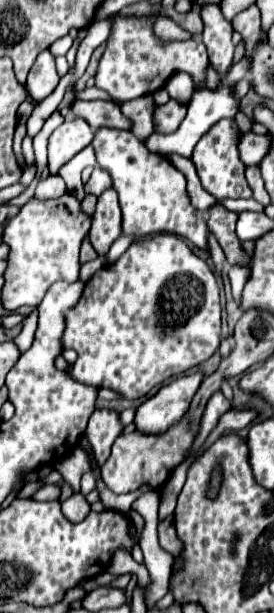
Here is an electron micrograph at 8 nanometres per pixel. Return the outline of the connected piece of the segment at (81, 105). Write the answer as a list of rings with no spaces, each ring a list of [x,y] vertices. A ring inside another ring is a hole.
[[[72,101],[70,111],[74,115],[80,115],[92,125],[92,129],[100,127],[114,127],[114,129],[130,129],[130,121],[122,115],[120,107],[110,101]]]

